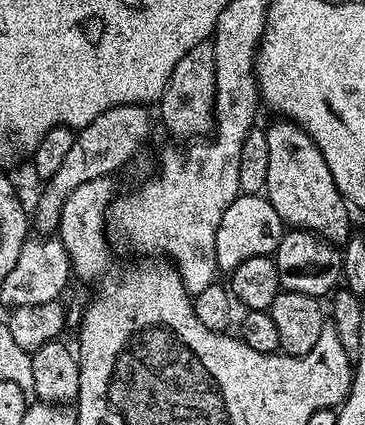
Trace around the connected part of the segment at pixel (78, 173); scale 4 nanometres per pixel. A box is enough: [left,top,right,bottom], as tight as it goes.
[31,104,149,234]

